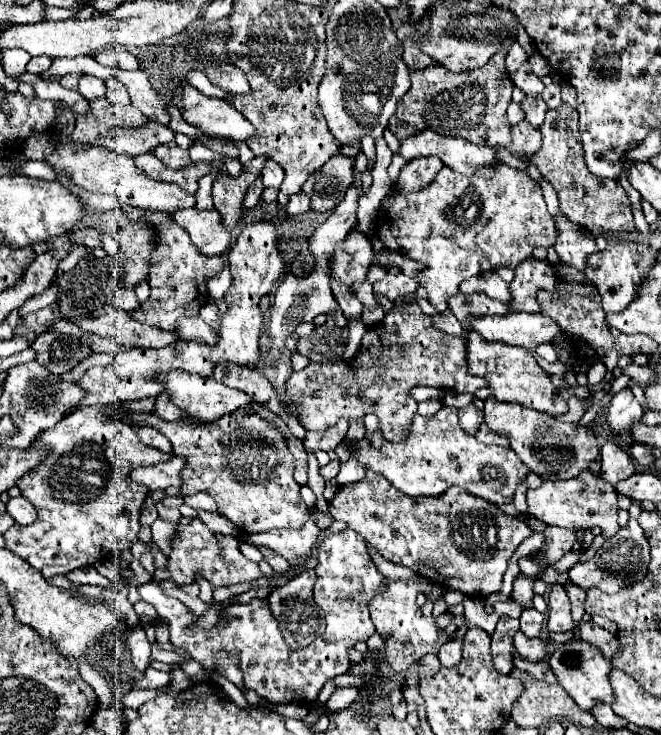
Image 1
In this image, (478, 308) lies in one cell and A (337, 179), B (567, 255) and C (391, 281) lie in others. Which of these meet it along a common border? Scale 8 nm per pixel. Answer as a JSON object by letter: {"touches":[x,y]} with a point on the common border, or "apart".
{"A":"apart","B":"apart","C":"apart"}

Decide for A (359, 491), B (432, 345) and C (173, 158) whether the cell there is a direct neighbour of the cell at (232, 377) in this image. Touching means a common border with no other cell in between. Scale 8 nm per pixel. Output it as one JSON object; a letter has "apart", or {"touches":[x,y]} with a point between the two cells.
{"A":"apart","B":{"touches":[270,398]},"C":"apart"}

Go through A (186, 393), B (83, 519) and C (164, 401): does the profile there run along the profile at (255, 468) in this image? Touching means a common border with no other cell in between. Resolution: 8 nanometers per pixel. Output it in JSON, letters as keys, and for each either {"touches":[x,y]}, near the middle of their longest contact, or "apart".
{"A":{"touches":[225,415]},"B":{"touches":[127,421]},"C":{"touches":[166,420]}}

